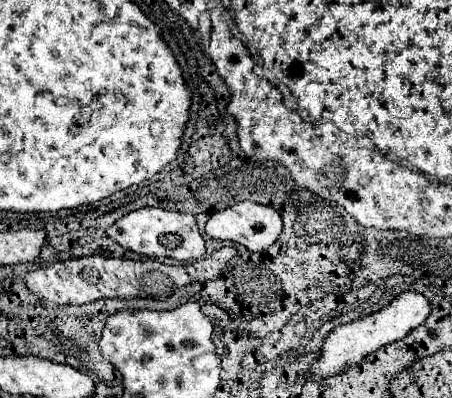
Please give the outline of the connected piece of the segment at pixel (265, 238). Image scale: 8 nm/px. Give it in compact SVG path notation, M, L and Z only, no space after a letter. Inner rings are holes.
M242 201L242 203L236 203L232 207L228 207L228 209L222 209L222 211L214 213L206 223L206 233L212 239L240 243L240 245L248 247L250 251L264 251L280 237L282 217L272 207L264 207L264 205L258 205L258 203L252 203L252 201Z

